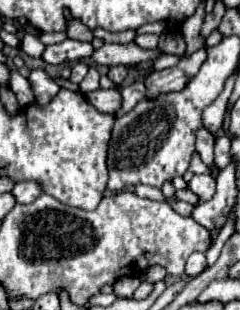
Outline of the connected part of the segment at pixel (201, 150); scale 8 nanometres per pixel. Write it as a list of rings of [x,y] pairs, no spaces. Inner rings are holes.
[[[200,128],[198,130],[198,138],[196,138],[196,152],[200,154],[202,162],[206,166],[212,168],[212,176],[216,178],[218,170],[216,170],[216,164],[214,164],[214,136],[206,130],[206,128]]]

